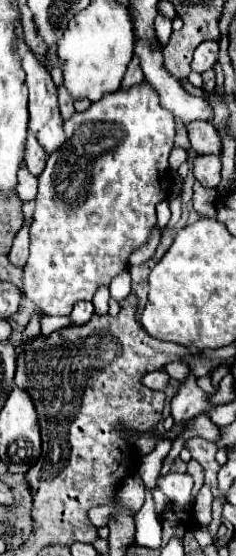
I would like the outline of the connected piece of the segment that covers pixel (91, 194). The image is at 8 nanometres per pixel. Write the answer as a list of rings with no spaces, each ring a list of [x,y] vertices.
[[[139,83],[139,85],[133,85],[133,87],[127,87],[127,89],[117,89],[113,93],[107,93],[101,101],[93,103],[87,111],[83,113],[75,113],[69,121],[65,121],[65,135],[67,135],[67,141],[61,149],[57,149],[57,153],[53,153],[49,159],[47,159],[47,167],[45,171],[39,175],[39,191],[37,191],[37,197],[35,197],[35,213],[33,213],[33,225],[31,225],[31,253],[29,253],[29,259],[27,259],[27,265],[23,269],[23,289],[25,289],[25,295],[35,301],[45,315],[71,315],[71,309],[77,301],[91,301],[97,287],[99,285],[109,285],[111,279],[121,271],[121,269],[127,269],[127,259],[129,259],[129,253],[133,249],[137,249],[139,245],[143,245],[151,233],[151,229],[155,227],[157,223],[157,217],[155,217],[155,205],[163,199],[167,199],[167,177],[165,177],[165,169],[167,169],[167,159],[169,159],[169,153],[173,149],[173,137],[175,137],[175,119],[173,119],[173,113],[165,111],[159,103],[159,95],[157,91],[147,83]]]

